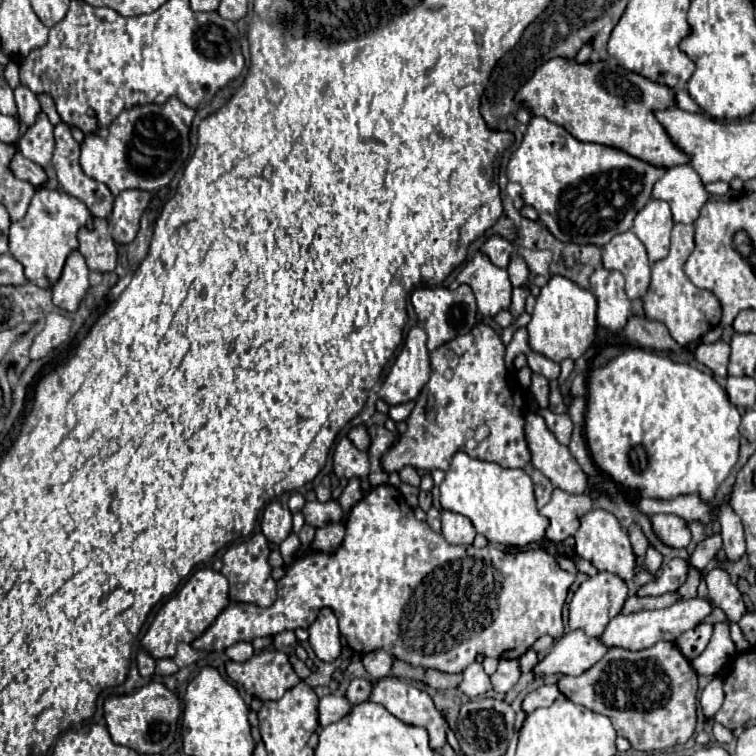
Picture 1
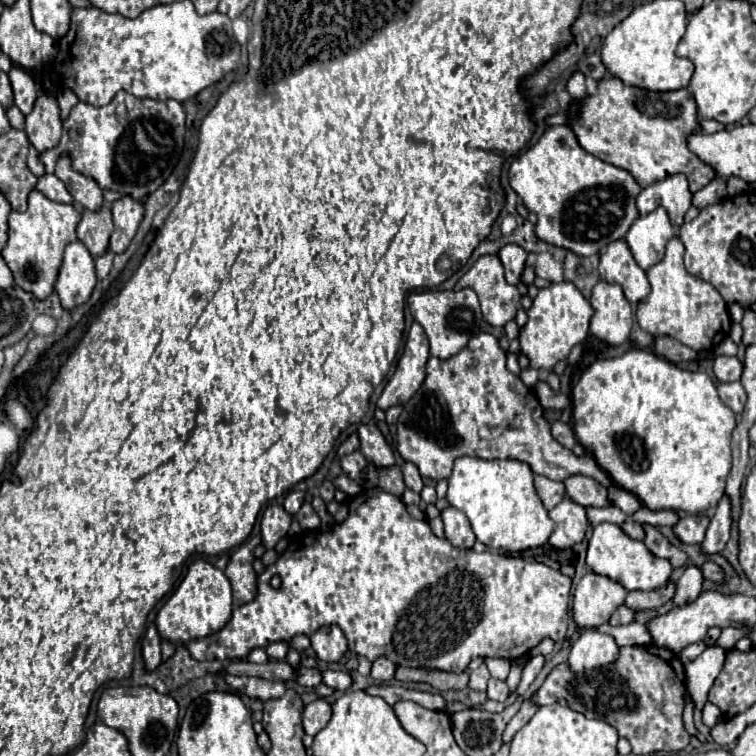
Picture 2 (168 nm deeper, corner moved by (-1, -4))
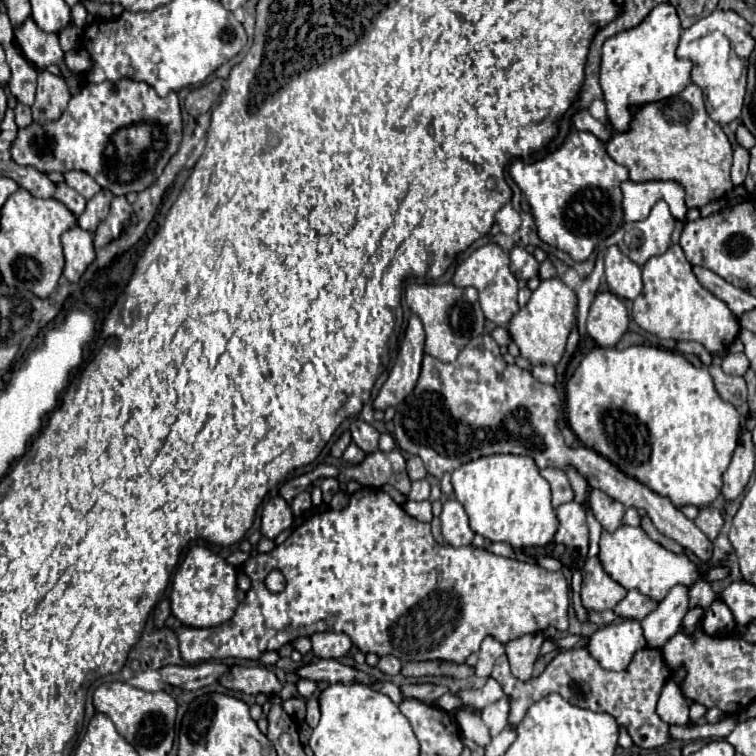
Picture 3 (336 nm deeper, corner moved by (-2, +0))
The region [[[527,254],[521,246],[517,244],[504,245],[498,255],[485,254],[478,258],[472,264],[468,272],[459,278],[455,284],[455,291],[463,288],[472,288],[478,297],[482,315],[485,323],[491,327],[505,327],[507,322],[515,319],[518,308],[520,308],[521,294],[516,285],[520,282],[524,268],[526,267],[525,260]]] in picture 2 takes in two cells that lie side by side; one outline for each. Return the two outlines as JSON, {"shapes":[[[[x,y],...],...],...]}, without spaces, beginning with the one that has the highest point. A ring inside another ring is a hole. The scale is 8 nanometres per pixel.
{"shapes":[[[[512,243],[504,245],[500,249],[498,255],[504,266],[504,277],[507,283],[517,285],[520,282],[526,267],[527,254],[528,252],[521,246]]],[[[485,254],[478,258],[478,260],[470,266],[466,274],[459,278],[455,284],[455,291],[463,288],[472,288],[478,297],[482,315],[485,323],[491,327],[505,327],[507,322],[515,319],[518,308],[520,308],[521,294],[516,285],[507,283],[504,277],[504,266],[501,263],[499,255]]]]}

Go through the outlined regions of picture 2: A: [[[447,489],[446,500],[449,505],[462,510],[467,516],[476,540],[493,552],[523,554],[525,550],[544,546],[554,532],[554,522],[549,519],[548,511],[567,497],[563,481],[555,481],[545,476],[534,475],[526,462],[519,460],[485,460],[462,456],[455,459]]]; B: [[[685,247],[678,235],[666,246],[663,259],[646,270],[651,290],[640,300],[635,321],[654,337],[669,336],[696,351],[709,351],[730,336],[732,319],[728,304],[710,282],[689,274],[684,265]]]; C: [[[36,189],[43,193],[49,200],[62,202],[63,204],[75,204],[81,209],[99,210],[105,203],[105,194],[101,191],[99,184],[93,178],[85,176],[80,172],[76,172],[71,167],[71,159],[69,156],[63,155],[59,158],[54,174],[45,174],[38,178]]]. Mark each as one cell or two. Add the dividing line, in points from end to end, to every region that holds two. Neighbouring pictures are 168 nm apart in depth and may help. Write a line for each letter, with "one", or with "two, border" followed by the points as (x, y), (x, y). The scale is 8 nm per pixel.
A: two, border (534, 475), (533, 484), (536, 494), (540, 502), (548, 510)
B: one
C: two, border (53, 175), (64, 185), (75, 203)

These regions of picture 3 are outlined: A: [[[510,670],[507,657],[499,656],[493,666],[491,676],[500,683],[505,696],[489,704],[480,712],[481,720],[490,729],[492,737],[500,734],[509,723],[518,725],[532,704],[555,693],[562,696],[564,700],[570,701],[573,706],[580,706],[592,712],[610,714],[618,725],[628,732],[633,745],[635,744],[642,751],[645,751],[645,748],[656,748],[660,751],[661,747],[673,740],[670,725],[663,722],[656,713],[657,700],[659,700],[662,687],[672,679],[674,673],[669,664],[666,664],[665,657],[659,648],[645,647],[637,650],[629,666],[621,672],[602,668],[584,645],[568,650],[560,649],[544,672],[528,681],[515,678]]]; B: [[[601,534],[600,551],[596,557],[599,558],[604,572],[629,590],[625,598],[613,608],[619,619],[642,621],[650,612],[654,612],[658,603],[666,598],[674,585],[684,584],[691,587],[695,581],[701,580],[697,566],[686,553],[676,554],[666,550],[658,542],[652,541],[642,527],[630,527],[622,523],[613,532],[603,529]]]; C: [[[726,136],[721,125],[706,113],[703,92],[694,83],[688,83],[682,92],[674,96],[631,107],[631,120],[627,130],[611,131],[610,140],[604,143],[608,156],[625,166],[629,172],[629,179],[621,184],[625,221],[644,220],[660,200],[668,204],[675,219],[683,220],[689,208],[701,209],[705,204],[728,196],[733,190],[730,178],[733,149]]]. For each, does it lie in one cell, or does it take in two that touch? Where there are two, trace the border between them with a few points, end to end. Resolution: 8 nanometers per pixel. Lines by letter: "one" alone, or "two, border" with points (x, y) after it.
A: two, border (505, 695), (510, 698), (508, 723)
B: two, border (629, 590), (637, 589), (658, 602)
C: two, border (628, 179), (634, 181), (673, 179), (683, 188), (684, 201), (688, 208)

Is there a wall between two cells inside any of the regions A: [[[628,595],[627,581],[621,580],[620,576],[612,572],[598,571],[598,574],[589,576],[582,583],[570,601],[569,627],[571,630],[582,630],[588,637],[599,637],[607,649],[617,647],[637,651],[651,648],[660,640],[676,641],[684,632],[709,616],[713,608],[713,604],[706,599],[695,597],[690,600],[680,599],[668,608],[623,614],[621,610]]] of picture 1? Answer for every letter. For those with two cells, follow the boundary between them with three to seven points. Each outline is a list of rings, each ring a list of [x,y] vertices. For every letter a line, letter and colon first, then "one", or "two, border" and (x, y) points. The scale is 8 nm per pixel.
A: two, border (621, 613), (618, 613), (605, 626), (600, 636)

